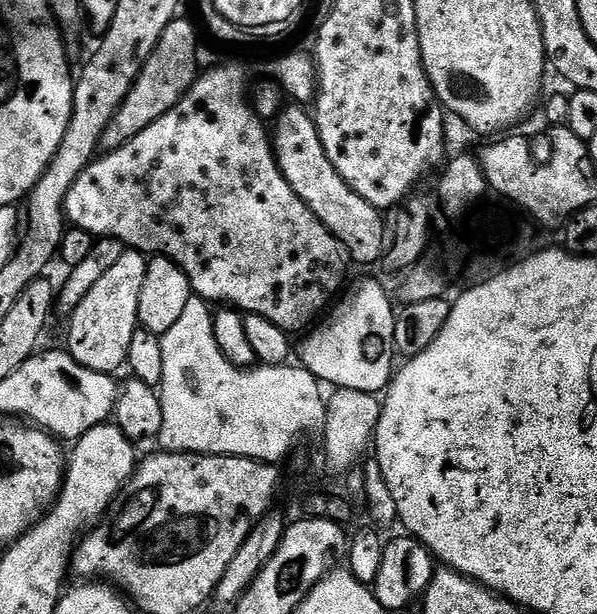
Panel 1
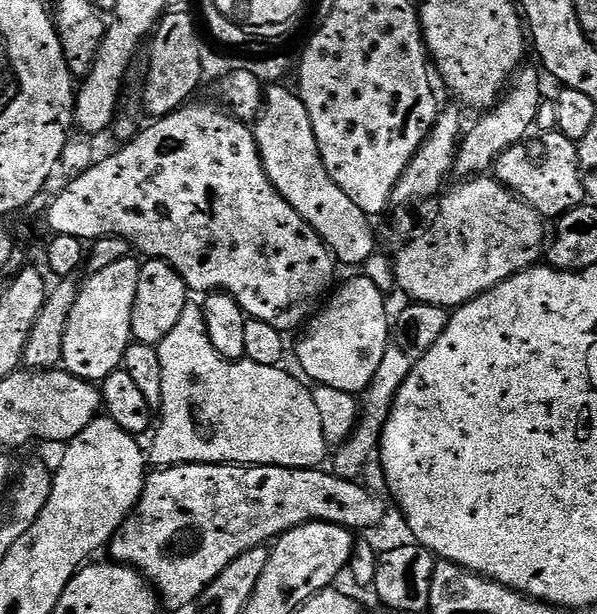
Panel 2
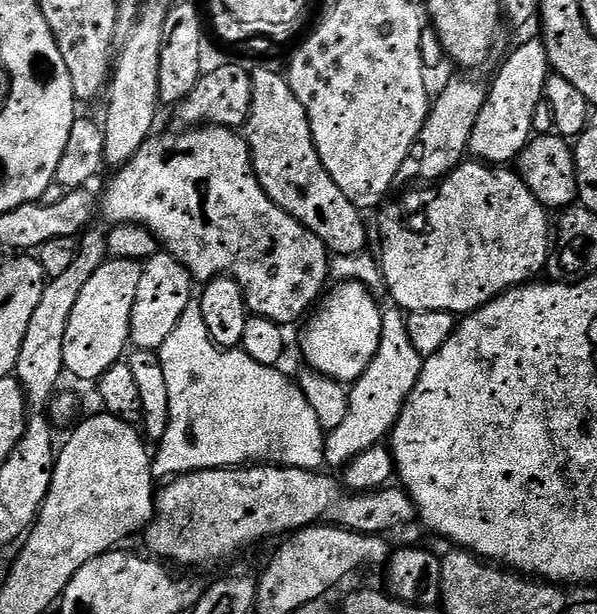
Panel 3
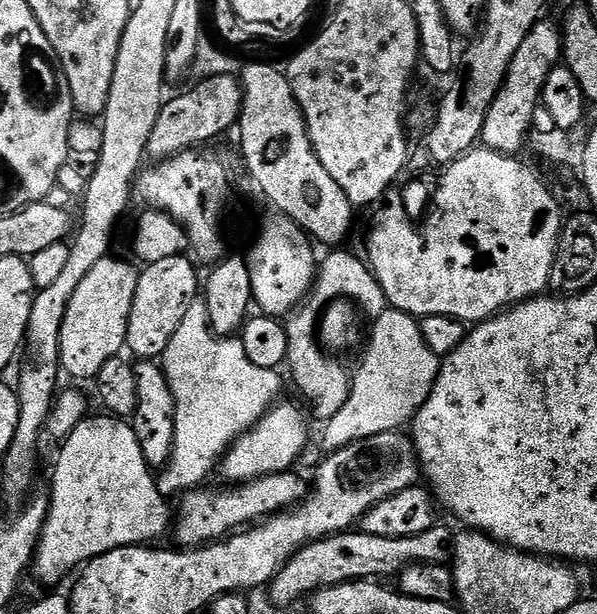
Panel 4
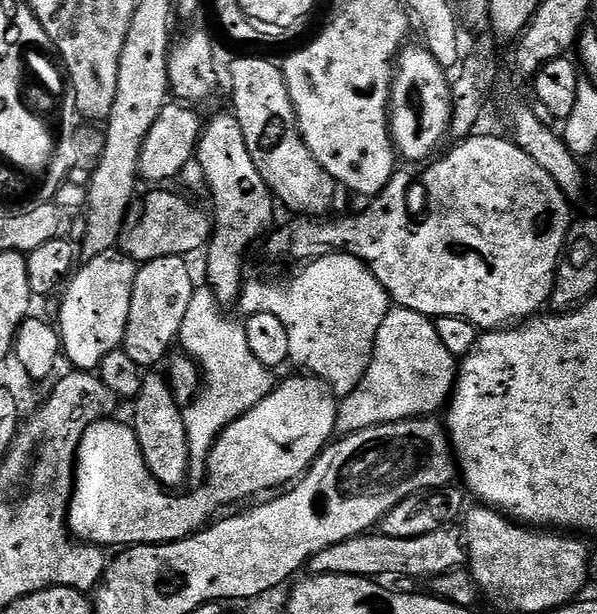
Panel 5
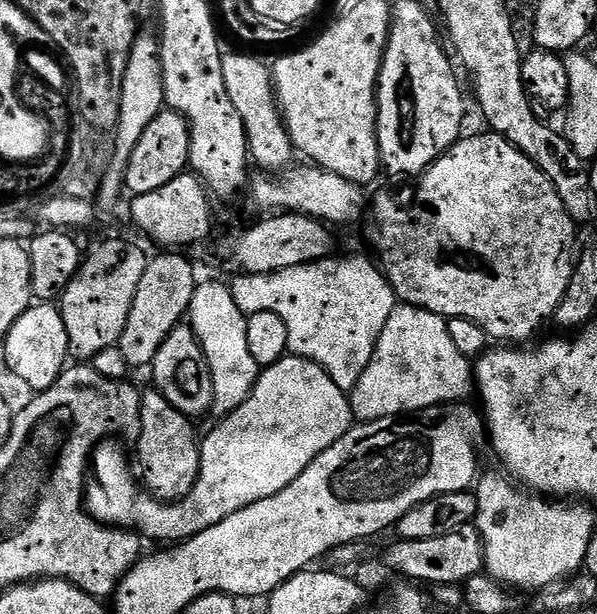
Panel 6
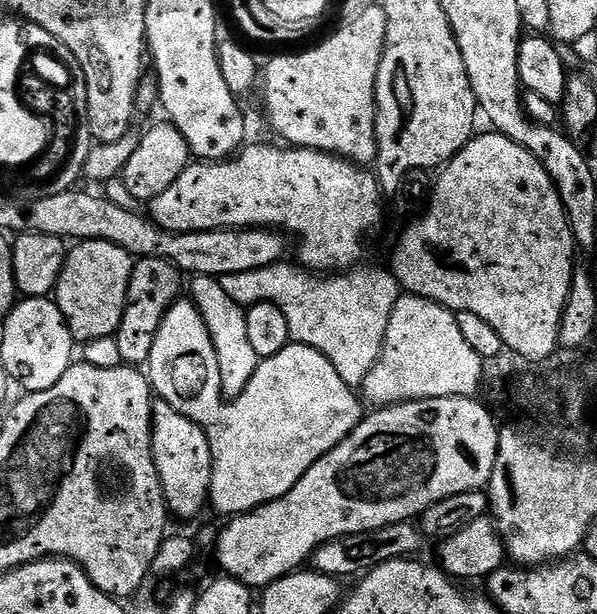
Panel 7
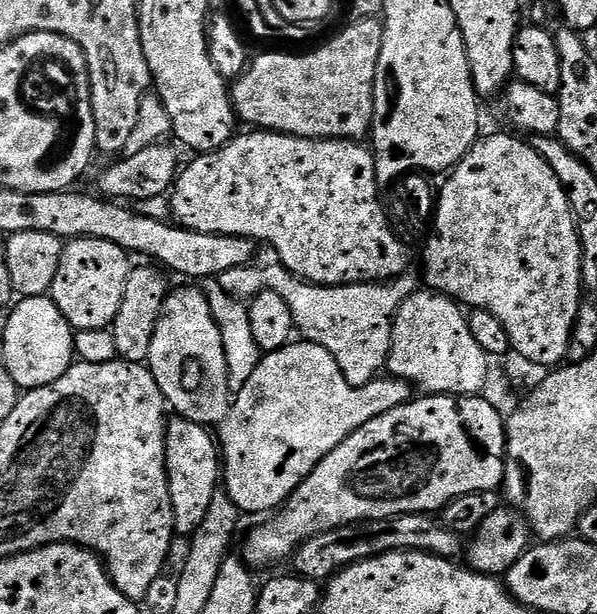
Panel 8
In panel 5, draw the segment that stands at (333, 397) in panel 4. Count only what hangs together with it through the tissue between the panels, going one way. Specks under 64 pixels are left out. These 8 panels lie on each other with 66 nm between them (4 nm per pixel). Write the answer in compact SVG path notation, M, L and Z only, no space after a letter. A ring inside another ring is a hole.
M328 252L322 258L317 260L307 261L303 265L304 268L297 276L292 276L289 280L272 280L267 284L264 280L252 280L249 279L245 283L243 291L240 292L240 298L238 301L238 308L244 311L245 317L253 316L261 312L262 314L270 314L271 312L278 318L282 318L282 322L286 326L286 330L290 334L290 354L288 355L289 361L294 365L297 364L297 369L303 370L309 376L317 376L319 380L324 381L337 397L343 398L349 396L351 392L358 386L358 382L362 382L362 378L366 374L366 370L370 366L372 361L372 351L376 345L376 335L378 330L382 326L382 322L386 318L388 309L390 307L390 297L387 290L382 286L380 279L376 277L373 272L368 269L367 264L364 261L358 259L358 257L352 255L351 252Z

